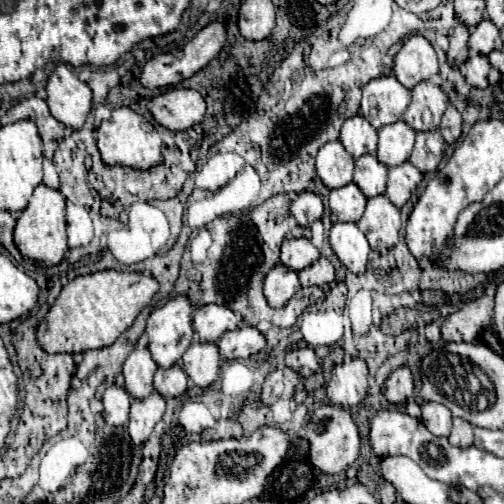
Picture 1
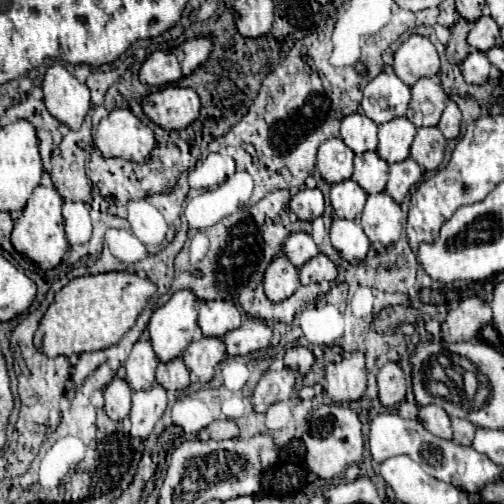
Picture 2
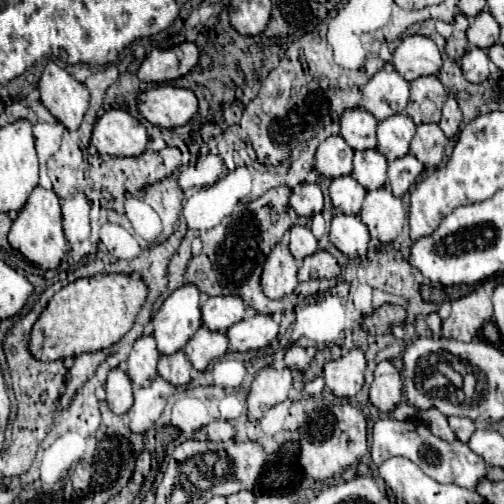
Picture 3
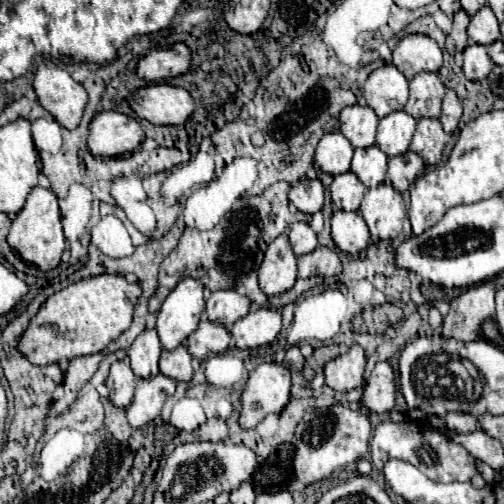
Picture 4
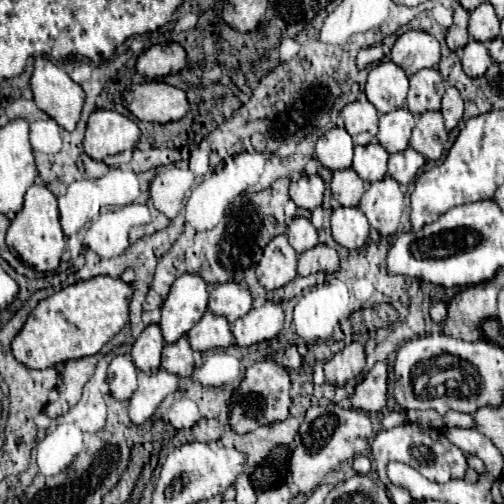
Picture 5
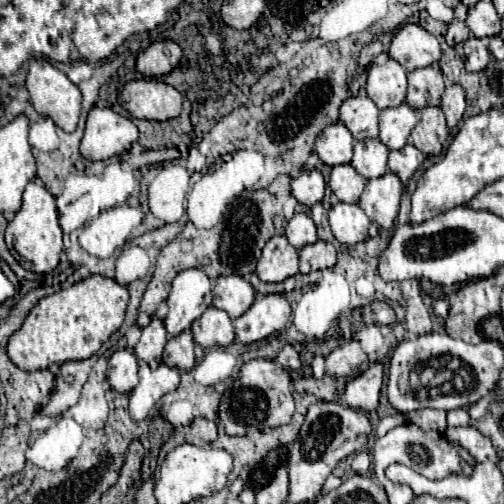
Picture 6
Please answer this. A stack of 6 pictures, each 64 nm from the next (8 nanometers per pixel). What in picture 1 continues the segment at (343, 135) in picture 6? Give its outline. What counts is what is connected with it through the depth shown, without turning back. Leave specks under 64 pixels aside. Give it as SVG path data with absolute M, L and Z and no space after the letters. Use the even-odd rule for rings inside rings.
M332 140L324 144L316 156L316 172L322 182L332 190L352 182L354 174L354 158L340 140Z

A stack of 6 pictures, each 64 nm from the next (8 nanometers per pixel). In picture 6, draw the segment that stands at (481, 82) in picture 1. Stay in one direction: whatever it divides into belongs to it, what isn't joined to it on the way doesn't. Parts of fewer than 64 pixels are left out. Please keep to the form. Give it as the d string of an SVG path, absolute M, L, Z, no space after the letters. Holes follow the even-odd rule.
M470 36L464 46L464 64L466 64L466 70L470 72L480 72L486 68L486 64L490 62L490 52L486 48L486 42L482 38L476 38L476 36Z

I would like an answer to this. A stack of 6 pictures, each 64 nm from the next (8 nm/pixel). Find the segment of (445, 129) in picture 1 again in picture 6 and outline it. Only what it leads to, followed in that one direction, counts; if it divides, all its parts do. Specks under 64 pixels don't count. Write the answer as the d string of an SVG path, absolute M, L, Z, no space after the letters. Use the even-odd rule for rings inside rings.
M450 84L444 94L442 94L442 104L440 108L444 110L446 114L446 120L448 120L448 126L456 126L462 116L464 116L464 110L466 110L466 94L464 94L464 88L460 84Z

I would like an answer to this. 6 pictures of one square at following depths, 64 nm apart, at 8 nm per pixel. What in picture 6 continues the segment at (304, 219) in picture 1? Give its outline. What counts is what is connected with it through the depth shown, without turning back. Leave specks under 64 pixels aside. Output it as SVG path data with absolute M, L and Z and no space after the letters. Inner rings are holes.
M302 170L298 178L292 180L292 194L300 204L314 206L324 198L324 176L318 170Z

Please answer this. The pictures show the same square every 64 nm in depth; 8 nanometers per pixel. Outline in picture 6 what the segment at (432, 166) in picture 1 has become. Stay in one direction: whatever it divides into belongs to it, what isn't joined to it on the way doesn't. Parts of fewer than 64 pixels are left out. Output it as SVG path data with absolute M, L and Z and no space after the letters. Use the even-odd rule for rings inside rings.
M428 106L420 110L420 120L410 134L410 142L426 154L440 154L448 134L444 112L438 106Z

